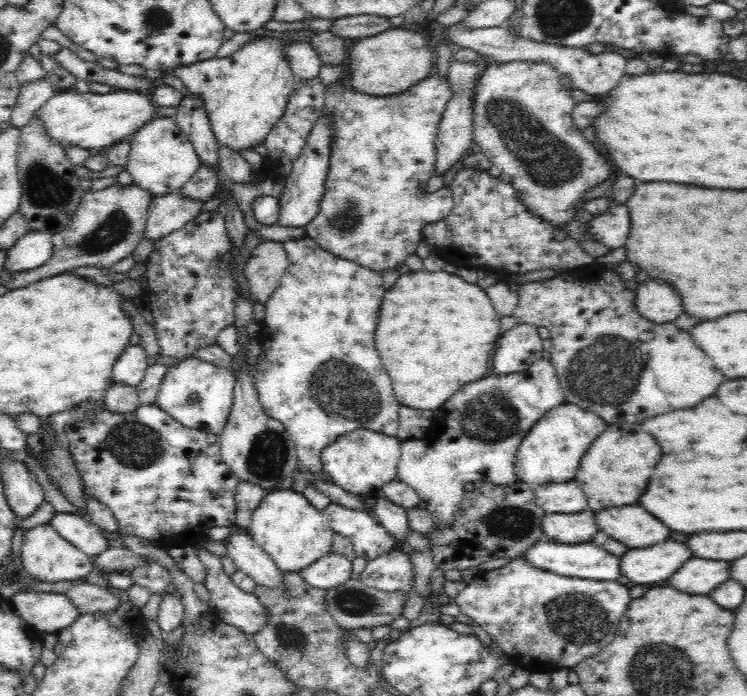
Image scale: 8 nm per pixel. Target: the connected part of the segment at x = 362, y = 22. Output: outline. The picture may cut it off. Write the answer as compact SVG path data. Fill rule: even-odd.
M370 14L348 16L332 20L328 31L340 38L361 39L393 28L388 21L385 17Z

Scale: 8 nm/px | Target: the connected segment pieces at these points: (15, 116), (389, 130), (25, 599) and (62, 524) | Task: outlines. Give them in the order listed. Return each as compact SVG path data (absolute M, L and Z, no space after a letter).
M46 80L21 86L11 114L10 126L19 129L24 127L35 116L36 111L44 106L56 92L57 89Z
M428 76L415 86L408 90L401 91L400 94L386 94L386 95L372 95L364 94L358 90L353 90L350 86L346 87L342 80L336 80L330 85L326 86L324 90L324 106L322 115L328 117L328 133L330 139L328 144L328 172L324 178L324 194L320 196L318 202L318 210L315 218L304 226L304 236L311 238L322 250L327 250L328 253L336 255L337 257L348 259L356 262L364 268L383 273L387 270L392 270L398 265L402 264L414 252L422 242L422 229L424 225L431 223L438 223L440 220L447 218L448 214L454 208L453 194L448 187L440 189L435 193L425 193L422 195L418 186L425 184L426 180L430 180L434 176L434 160L435 160L435 140L437 139L440 121L442 120L446 105L452 98L452 85L448 81L448 76Z
M21 592L10 598L16 614L40 632L56 634L69 627L79 616L79 610L64 593Z
M55 512L48 525L88 557L96 557L100 551L110 546L106 537L100 533L100 529L76 512Z

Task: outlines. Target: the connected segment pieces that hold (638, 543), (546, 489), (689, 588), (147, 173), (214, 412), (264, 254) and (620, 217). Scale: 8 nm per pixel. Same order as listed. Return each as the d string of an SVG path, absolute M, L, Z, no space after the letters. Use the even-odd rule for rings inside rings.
M618 506L594 512L598 530L628 548L646 548L664 542L670 530L640 506Z
M572 480L564 484L550 483L550 486L538 486L534 500L536 506L546 513L574 514L588 510L586 496L578 484Z
M690 558L670 578L670 586L688 594L710 594L720 582L726 582L730 574L728 562L714 562L702 558Z
M156 116L130 136L128 143L130 150L124 168L130 173L134 185L138 185L142 190L149 190L155 197L176 193L201 167L200 159L192 143L188 140L187 134L184 134L184 131L176 124L174 116Z
M193 356L186 357L172 366L166 366L166 372L159 384L156 403L180 425L218 435L230 414L233 386L232 371Z
M264 241L256 245L242 273L253 303L266 304L286 274L288 259L281 242Z
M611 204L602 214L593 216L585 224L585 233L598 244L603 244L610 250L622 248L628 238L628 208Z

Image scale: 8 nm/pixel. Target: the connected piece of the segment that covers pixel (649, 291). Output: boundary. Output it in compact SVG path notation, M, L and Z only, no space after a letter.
M646 280L634 291L634 307L638 314L656 325L674 322L682 314L680 296L672 286L660 280Z

